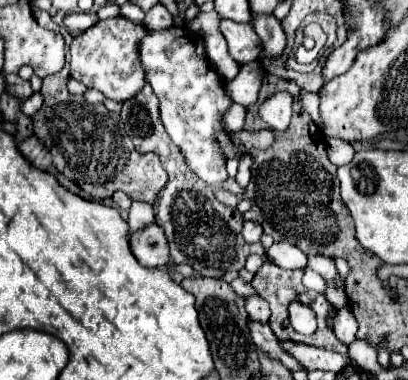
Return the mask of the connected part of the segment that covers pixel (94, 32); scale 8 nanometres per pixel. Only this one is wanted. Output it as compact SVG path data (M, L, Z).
M124 16L100 20L82 34L74 36L70 46L70 74L88 88L100 90L106 98L126 102L134 98L146 84L146 72L140 62L140 42L148 36L148 28L134 24Z

